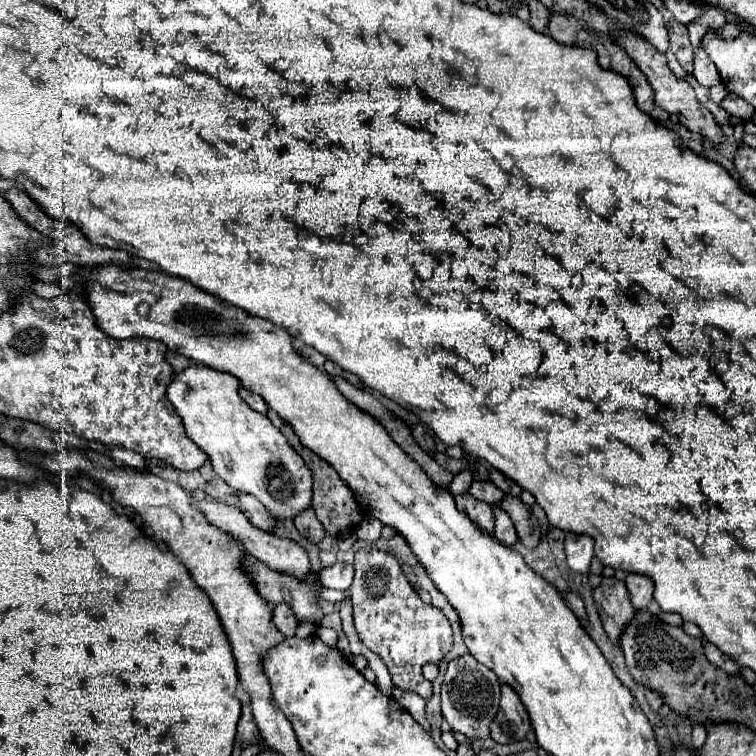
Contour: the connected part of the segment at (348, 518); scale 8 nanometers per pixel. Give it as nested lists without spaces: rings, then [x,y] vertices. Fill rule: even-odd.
[[[284,421],[284,425],[282,425],[280,431],[286,435],[288,443],[302,455],[302,459],[306,461],[306,465],[308,465],[308,467],[312,469],[312,473],[314,473],[314,499],[312,499],[312,509],[316,511],[316,517],[318,517],[320,523],[324,525],[326,533],[328,533],[328,535],[338,535],[338,533],[344,533],[344,531],[354,529],[354,527],[364,519],[364,511],[362,511],[362,507],[358,505],[356,495],[354,495],[354,491],[348,487],[348,483],[344,483],[344,479],[340,479],[340,475],[336,473],[336,469],[334,469],[330,463],[322,461],[322,457],[318,457],[318,455],[316,455],[314,451],[310,451],[308,447],[304,447],[304,445],[300,443],[298,435],[294,433],[294,429],[292,429],[286,421]]]

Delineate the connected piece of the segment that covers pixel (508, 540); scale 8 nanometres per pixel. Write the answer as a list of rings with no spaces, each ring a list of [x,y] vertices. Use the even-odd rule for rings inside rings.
[[[498,507],[494,509],[494,513],[496,513],[496,531],[494,531],[494,535],[496,535],[496,539],[498,539],[500,543],[504,543],[504,545],[510,547],[510,545],[516,541],[514,525],[510,525],[510,523],[512,523],[510,517],[508,517],[504,511],[500,511]]]

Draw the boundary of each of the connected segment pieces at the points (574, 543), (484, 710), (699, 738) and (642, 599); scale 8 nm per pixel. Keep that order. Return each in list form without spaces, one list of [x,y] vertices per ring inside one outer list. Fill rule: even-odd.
[[[566,535],[566,561],[568,567],[576,573],[588,573],[590,561],[594,555],[594,541],[588,535]]]
[[[464,655],[448,665],[444,685],[442,685],[442,715],[448,721],[448,725],[452,727],[452,731],[464,733],[470,739],[490,737],[490,725],[492,725],[498,709],[500,709],[500,681],[492,669],[484,667],[482,663],[478,663],[470,655]]]
[[[694,725],[694,729],[692,729],[692,749],[700,751],[704,741],[706,741],[706,727],[704,725]]]
[[[632,573],[632,575],[626,577],[626,587],[628,587],[634,609],[646,609],[652,603],[654,583],[648,577]]]

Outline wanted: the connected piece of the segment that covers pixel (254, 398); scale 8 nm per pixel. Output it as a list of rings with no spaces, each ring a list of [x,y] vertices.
[[[240,387],[240,395],[242,395],[242,399],[254,409],[254,411],[260,411],[260,413],[266,413],[266,409],[268,409],[268,405],[264,403],[264,399],[260,397],[260,395],[256,395],[256,393],[252,393],[252,391],[248,391],[246,387]]]

